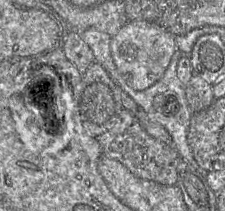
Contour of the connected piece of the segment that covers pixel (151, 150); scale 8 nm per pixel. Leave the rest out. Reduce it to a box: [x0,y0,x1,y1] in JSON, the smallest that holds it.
[96,108,179,186]

